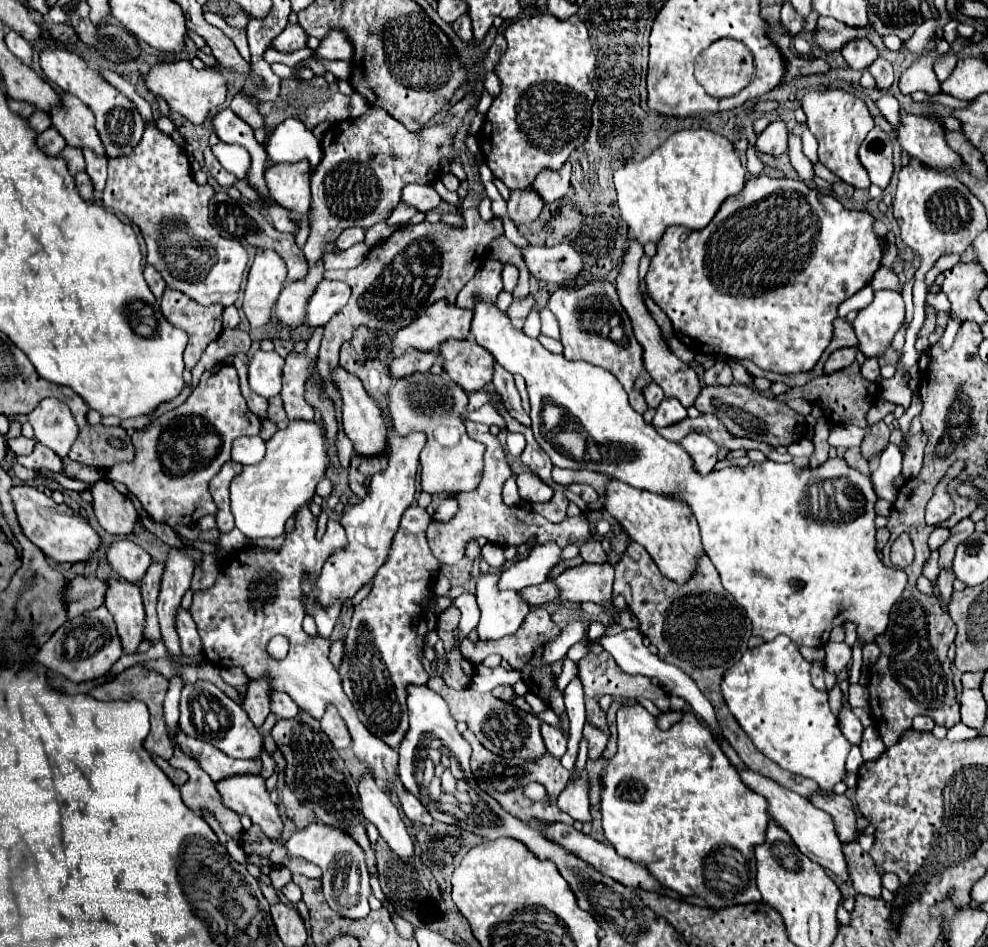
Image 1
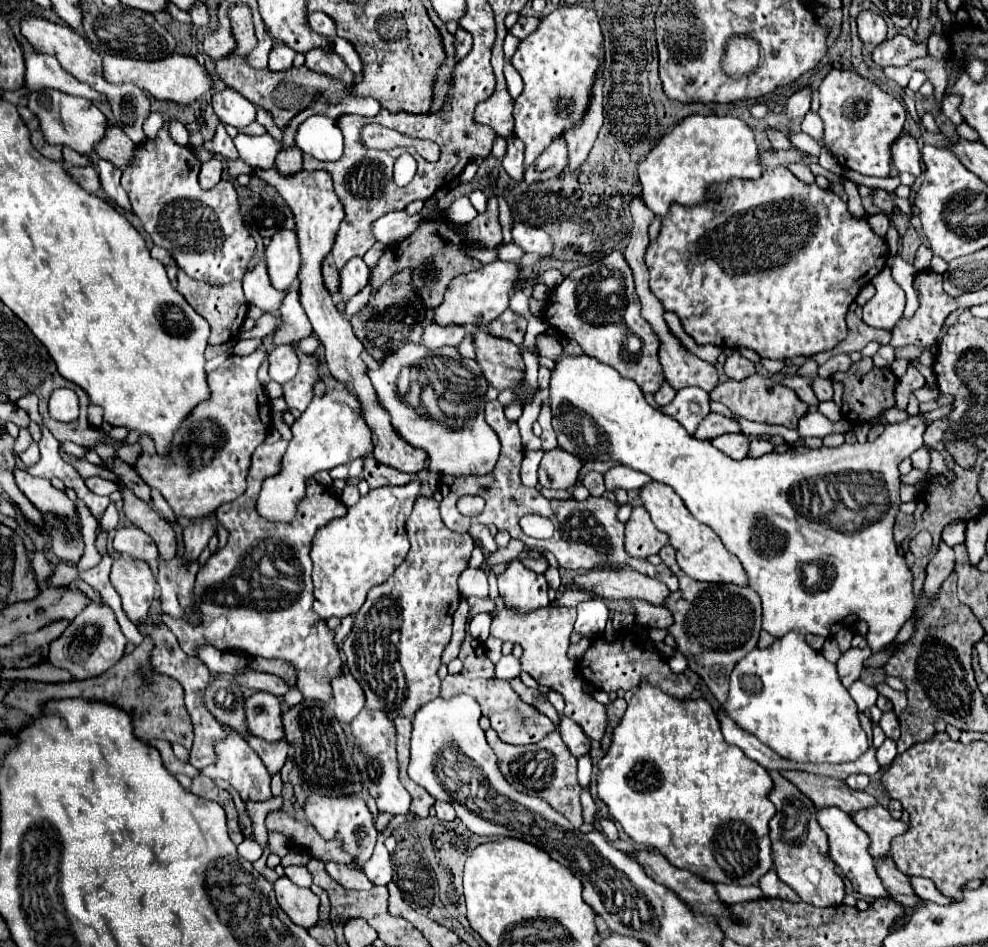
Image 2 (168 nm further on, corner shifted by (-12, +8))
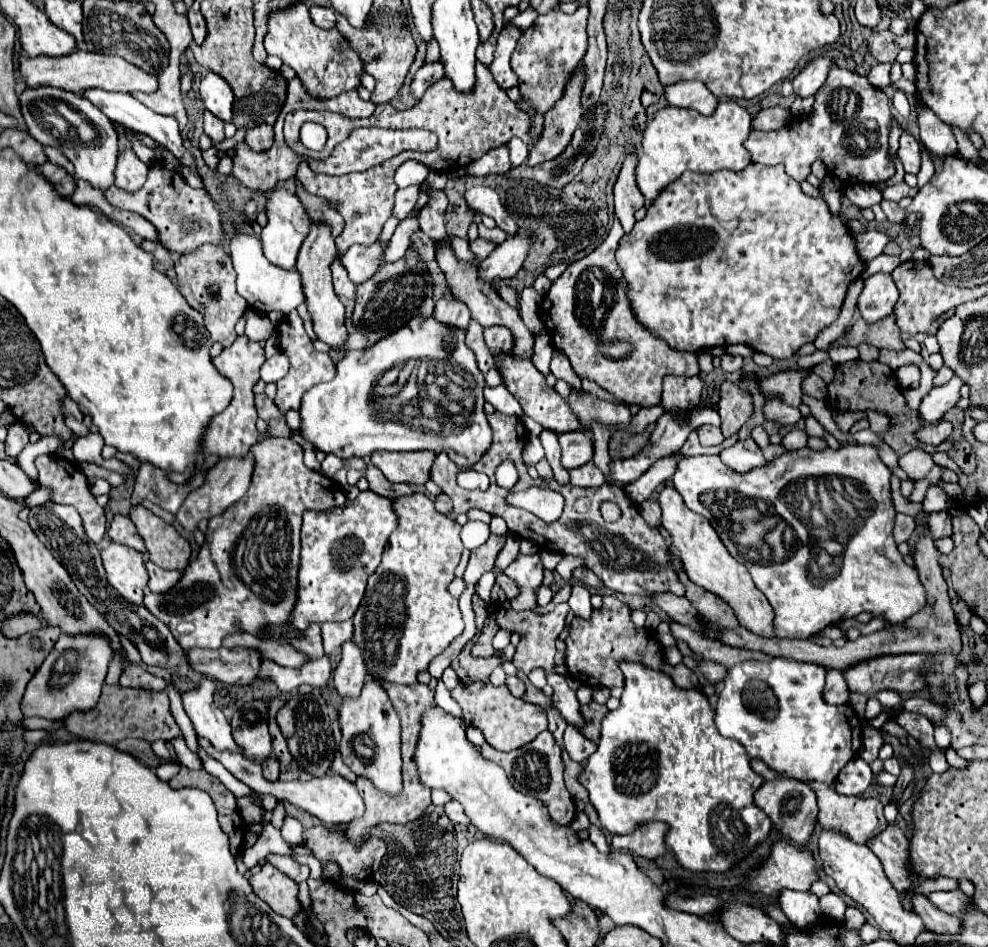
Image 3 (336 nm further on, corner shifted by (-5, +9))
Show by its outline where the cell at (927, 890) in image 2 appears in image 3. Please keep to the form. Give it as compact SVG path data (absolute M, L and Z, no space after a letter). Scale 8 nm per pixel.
M955 889L955 891L941 891L941 893L931 893L929 895L929 901L933 903L933 905L937 905L941 911L945 911L945 913L951 913L951 915L961 915L967 907L969 907L969 903L971 903L971 899L963 893L963 891L959 891L959 889Z

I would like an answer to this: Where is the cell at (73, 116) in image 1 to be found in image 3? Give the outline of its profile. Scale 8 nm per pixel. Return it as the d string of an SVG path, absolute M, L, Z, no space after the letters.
M123 151L117 159L117 173L115 173L115 185L125 191L137 191L143 187L147 179L149 167L139 161L139 157L133 151Z

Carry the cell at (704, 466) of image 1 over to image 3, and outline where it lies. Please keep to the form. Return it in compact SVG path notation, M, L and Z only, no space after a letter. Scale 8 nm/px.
M749 437L745 441L737 441L733 447L721 451L721 461L737 471L737 473L749 473L757 467L765 467L767 465L767 459L763 457L761 449L757 447L757 443Z

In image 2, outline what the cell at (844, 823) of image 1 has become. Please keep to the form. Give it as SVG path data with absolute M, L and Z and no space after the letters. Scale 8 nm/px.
M880 804L864 810L856 810L852 814L852 820L870 836L870 854L878 860L888 854L890 840L904 830L908 830L908 824L894 820L886 808Z

